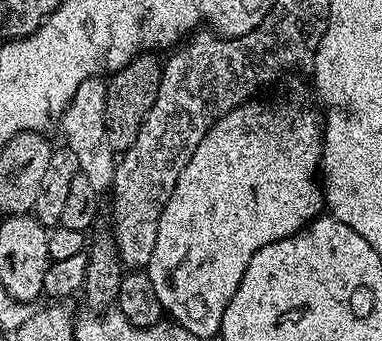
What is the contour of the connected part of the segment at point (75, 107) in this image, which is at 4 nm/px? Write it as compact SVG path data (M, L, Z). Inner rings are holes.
M101 78L84 80L75 90L75 96L67 106L59 121L59 128L65 131L64 147L75 150L75 158L79 158L79 174L95 186L99 194L105 194L112 189L118 157L115 155L111 142L107 142L107 110L106 81Z

